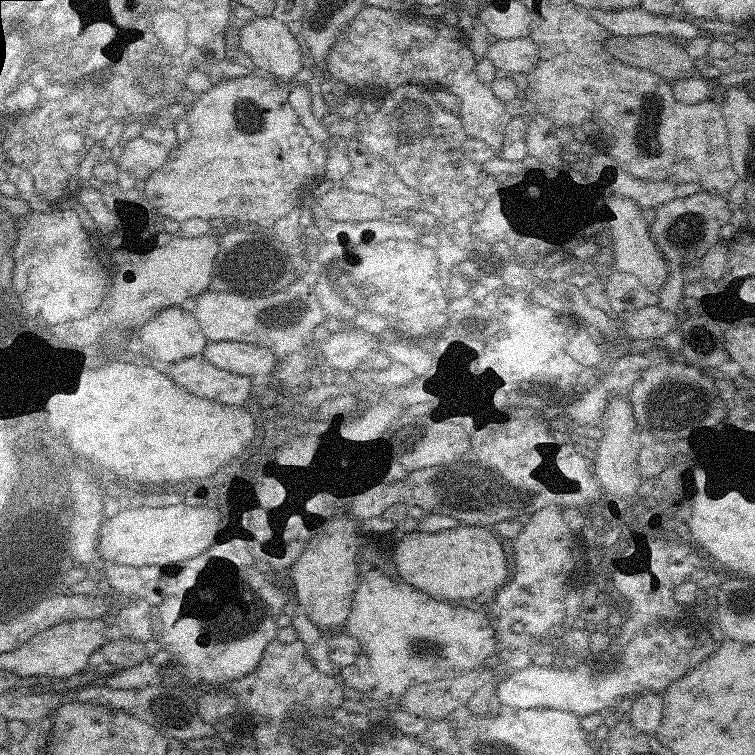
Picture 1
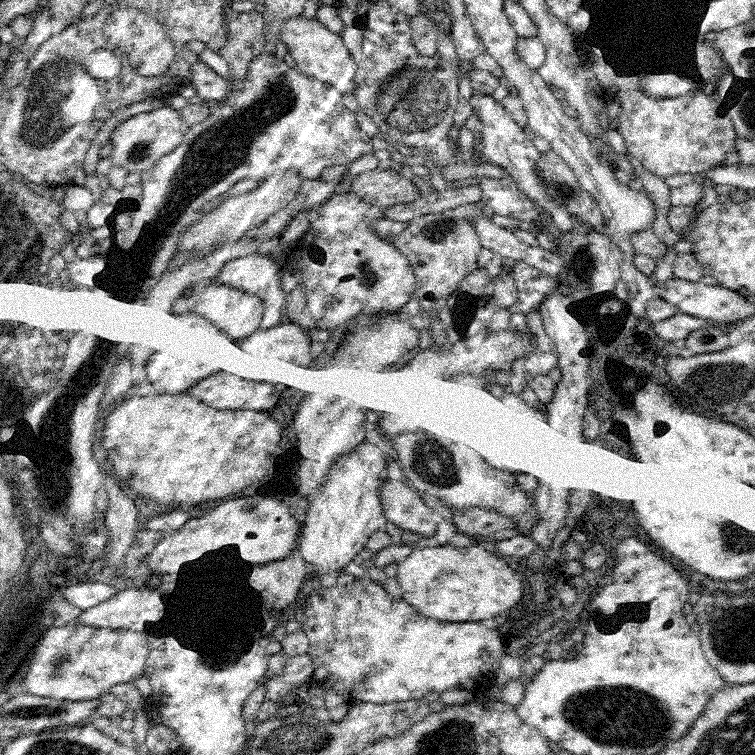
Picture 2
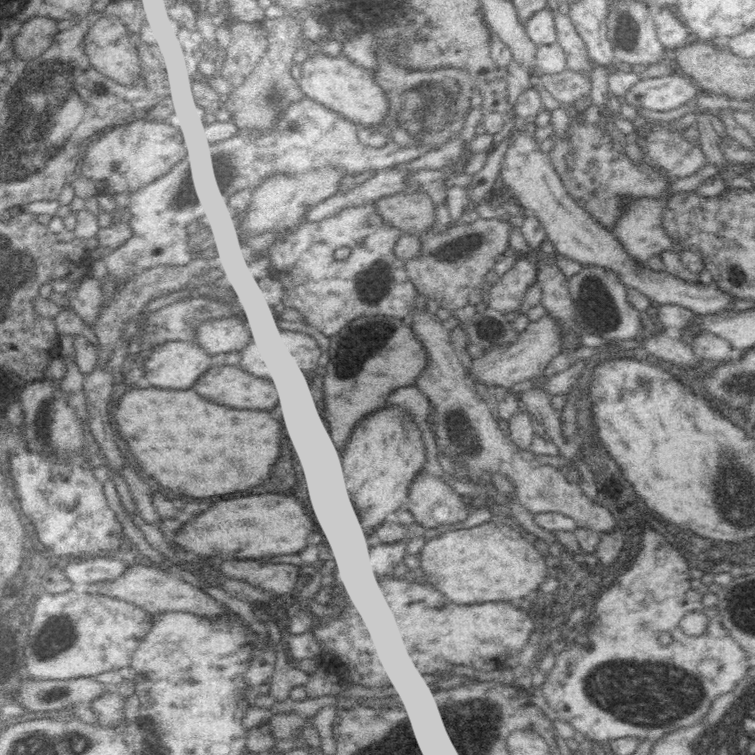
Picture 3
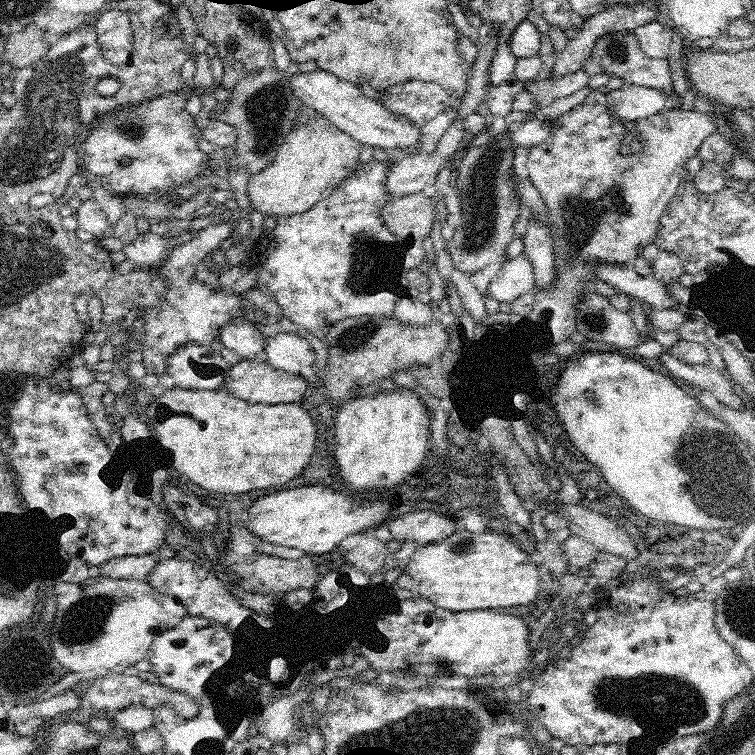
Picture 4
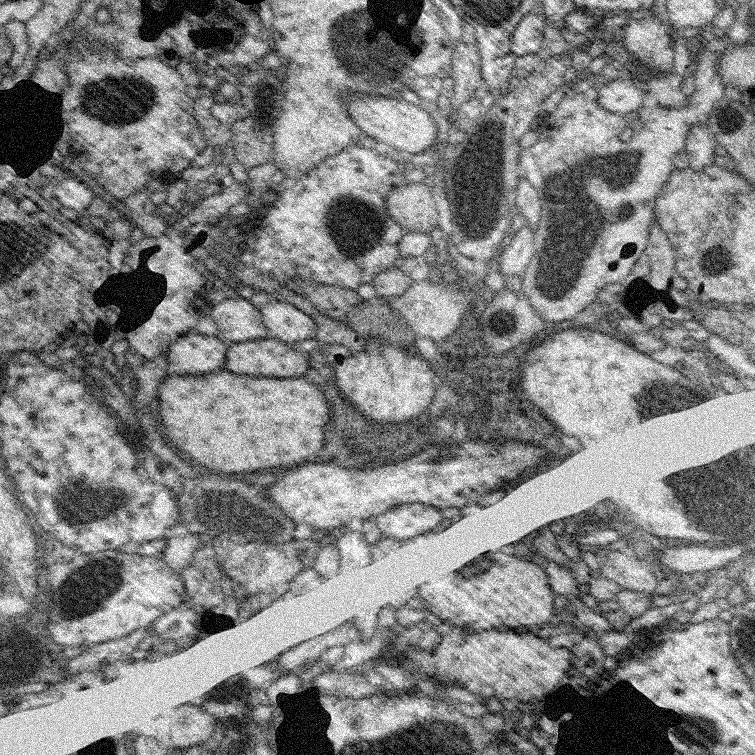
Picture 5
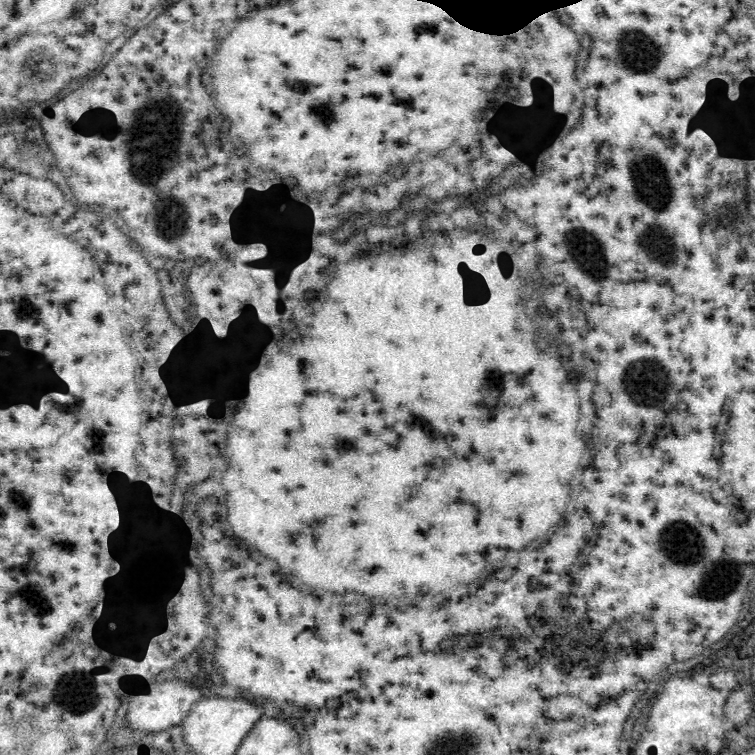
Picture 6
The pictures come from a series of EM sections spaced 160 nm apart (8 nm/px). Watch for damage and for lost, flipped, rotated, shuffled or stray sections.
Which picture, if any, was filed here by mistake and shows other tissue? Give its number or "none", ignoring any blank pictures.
6

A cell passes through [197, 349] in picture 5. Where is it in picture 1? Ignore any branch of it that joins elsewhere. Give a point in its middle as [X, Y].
[173, 334]

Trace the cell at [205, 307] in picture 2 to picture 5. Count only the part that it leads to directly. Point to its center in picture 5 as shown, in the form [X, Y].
[240, 320]

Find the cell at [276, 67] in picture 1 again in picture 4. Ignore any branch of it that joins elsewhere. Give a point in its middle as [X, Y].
[337, 101]

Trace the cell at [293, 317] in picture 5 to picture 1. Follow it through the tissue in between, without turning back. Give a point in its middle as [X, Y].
[244, 359]

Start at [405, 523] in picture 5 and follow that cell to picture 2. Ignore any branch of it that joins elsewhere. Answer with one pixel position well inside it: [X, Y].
[405, 508]

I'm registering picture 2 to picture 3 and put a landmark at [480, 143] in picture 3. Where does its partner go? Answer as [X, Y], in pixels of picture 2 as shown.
[465, 134]

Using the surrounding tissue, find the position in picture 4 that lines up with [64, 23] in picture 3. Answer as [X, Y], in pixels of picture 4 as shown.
[73, 20]

